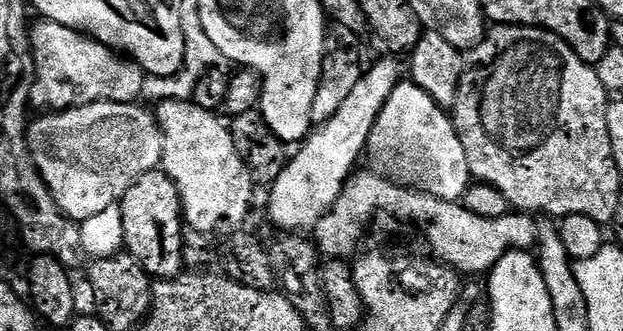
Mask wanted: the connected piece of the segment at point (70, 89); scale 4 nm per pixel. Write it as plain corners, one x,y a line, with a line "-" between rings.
43,19
37,22
30,29
32,53
36,59
36,82
31,97
35,108
37,105
40,111
59,111
99,101
130,105
145,96
146,74
135,61
79,29

